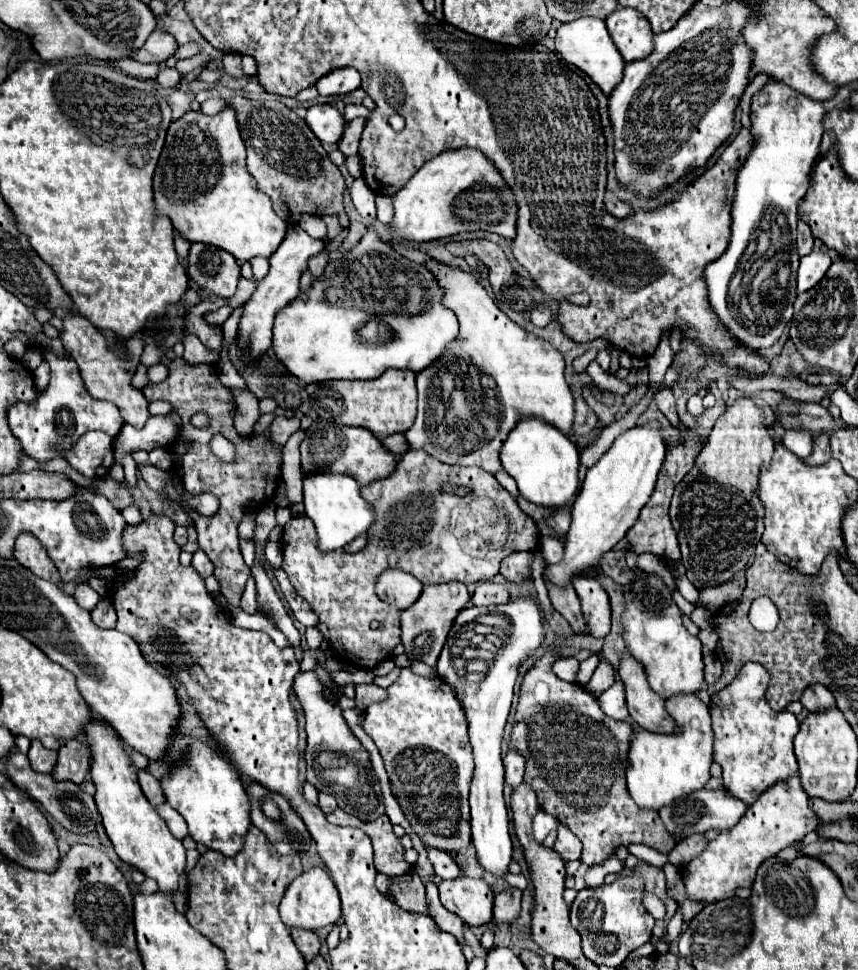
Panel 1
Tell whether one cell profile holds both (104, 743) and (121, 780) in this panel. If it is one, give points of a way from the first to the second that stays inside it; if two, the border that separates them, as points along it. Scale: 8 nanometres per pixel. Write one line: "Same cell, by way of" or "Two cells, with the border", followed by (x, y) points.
Same cell, by way of (118, 770)

